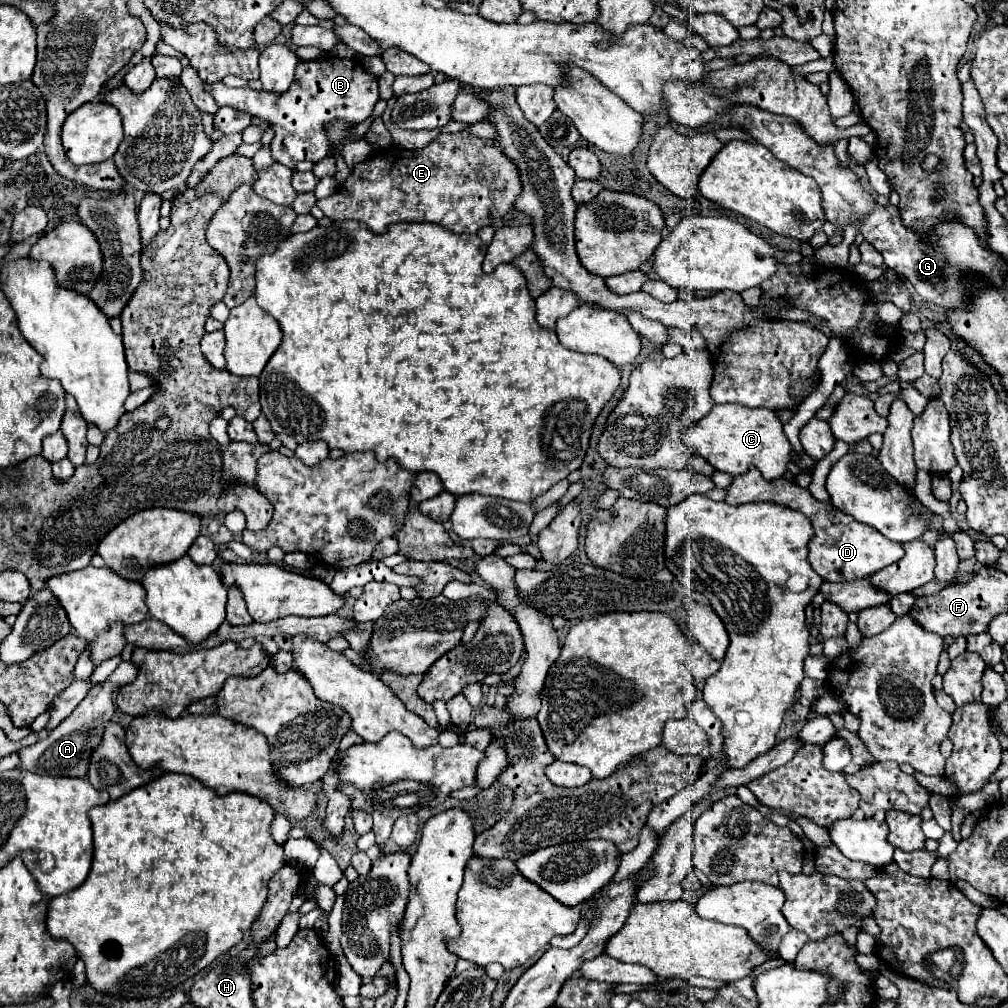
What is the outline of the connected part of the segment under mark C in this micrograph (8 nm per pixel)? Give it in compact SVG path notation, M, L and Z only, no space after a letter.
M737 403L713 405L709 415L699 419L683 435L683 441L689 447L693 447L695 453L705 457L717 471L729 473L733 477L743 475L749 467L757 467L765 479L779 479L779 477L783 477L787 473L787 465L791 463L791 453L793 453L793 447L791 447L791 443L789 443L789 439L785 437L785 431L783 431L783 423L779 421L775 411L765 411L763 407L761 409L749 409L749 407L741 407Z

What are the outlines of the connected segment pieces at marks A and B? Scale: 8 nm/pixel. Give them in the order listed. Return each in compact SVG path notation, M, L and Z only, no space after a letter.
M123 661L107 681L95 685L87 697L75 707L75 711L59 725L55 727L45 739L37 741L31 747L25 747L19 751L21 755L21 767L39 775L63 775L63 777L85 777L89 757L93 747L101 741L101 733L105 725L113 719L115 705L113 705L113 693L119 691L125 683L133 683L137 677L137 665L133 661Z
M339 57L301 61L295 69L295 79L285 95L269 95L269 91L253 91L249 87L233 89L221 81L211 83L209 93L219 107L231 105L271 123L275 129L275 137L271 141L273 159L291 169L295 169L295 165L303 159L317 163L331 153L325 127L333 123L333 119L341 119L347 125L363 123L379 101L377 77L369 75L369 71L361 67L359 59Z

